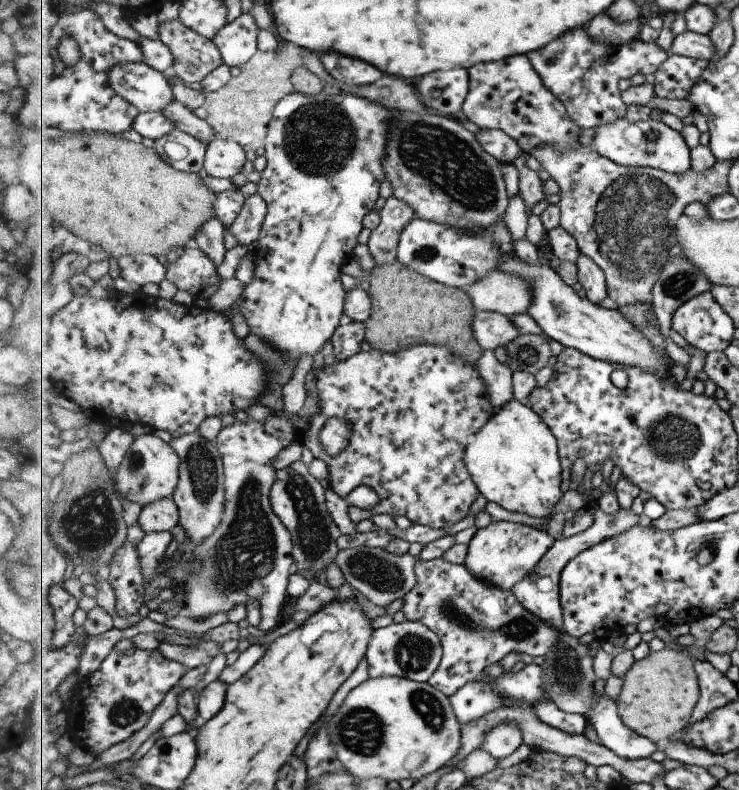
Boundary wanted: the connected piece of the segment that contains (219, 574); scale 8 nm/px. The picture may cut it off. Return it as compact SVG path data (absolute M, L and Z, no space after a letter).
M271 410L270 416L265 422L256 422L250 418L250 422L239 422L224 428L218 442L216 443L225 462L226 474L226 516L222 520L222 526L210 536L194 554L194 564L202 564L194 568L188 576L186 588L185 610L190 617L210 618L218 612L230 612L238 604L248 604L254 600L261 602L262 621L259 629L266 633L272 632L284 621L284 612L290 600L288 595L288 584L292 576L292 567L295 566L294 560L294 538L290 528L273 507L272 490L278 482L278 468L276 468L276 458L280 452L290 446L295 441L299 441L299 432L296 427L296 418L290 418L283 411L276 413Z

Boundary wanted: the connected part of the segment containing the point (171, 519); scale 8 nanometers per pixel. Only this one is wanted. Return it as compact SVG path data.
M175 497L158 500L154 504L143 507L139 518L145 534L150 532L170 532L181 524L181 512Z

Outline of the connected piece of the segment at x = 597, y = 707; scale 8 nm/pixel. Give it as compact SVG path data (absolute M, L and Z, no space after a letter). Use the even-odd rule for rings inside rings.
M606 693L596 696L587 718L594 724L602 744L620 756L629 759L650 758L654 752L661 750L654 740L643 737L623 723L619 702Z

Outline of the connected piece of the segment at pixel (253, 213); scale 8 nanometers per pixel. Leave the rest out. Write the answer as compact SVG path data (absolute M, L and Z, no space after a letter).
M257 192L247 199L243 212L230 231L241 245L251 248L252 244L260 241L268 214L268 204Z

